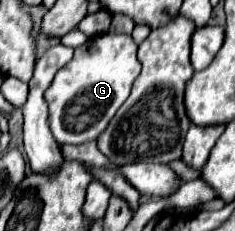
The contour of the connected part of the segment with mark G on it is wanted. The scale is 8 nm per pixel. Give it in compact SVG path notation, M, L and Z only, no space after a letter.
M101 34L75 48L75 56L53 78L45 92L49 104L49 128L59 144L81 144L95 140L121 104L127 100L141 72L137 46L127 34Z

